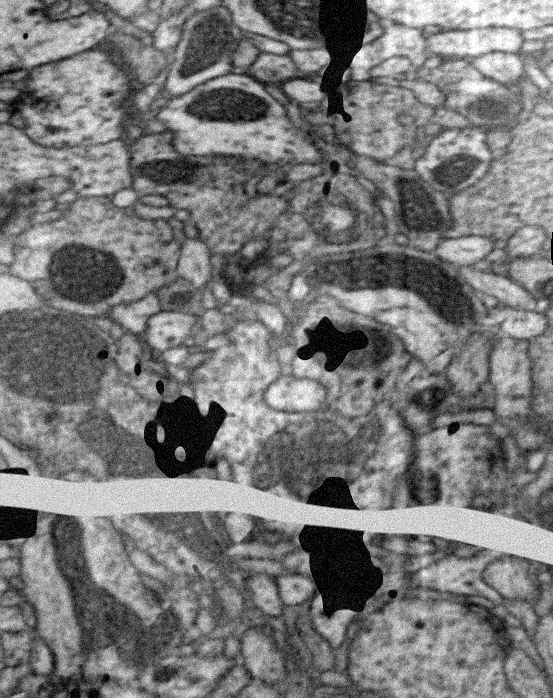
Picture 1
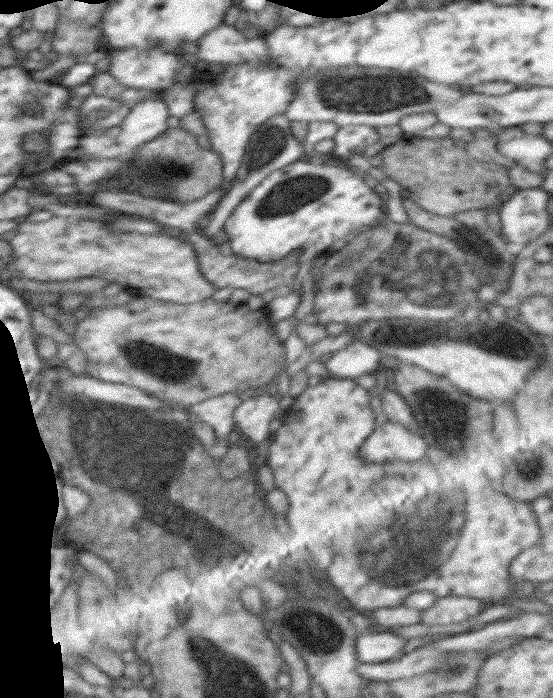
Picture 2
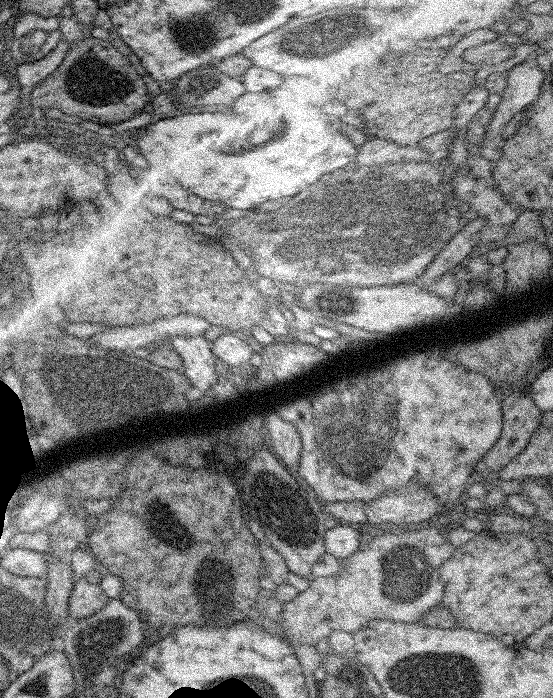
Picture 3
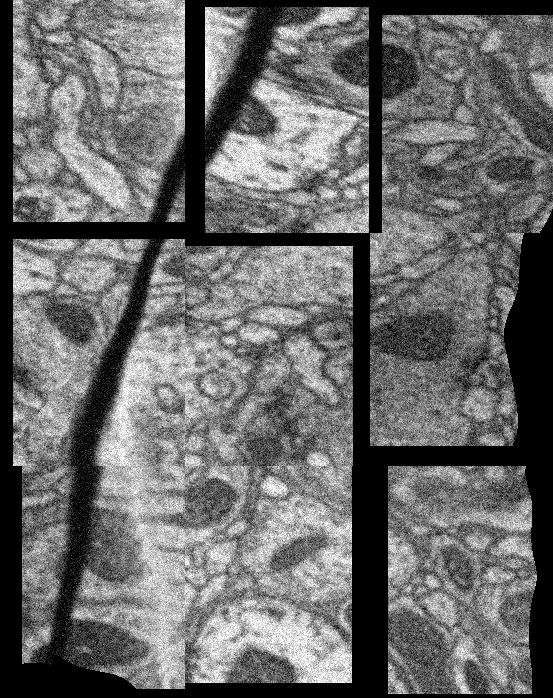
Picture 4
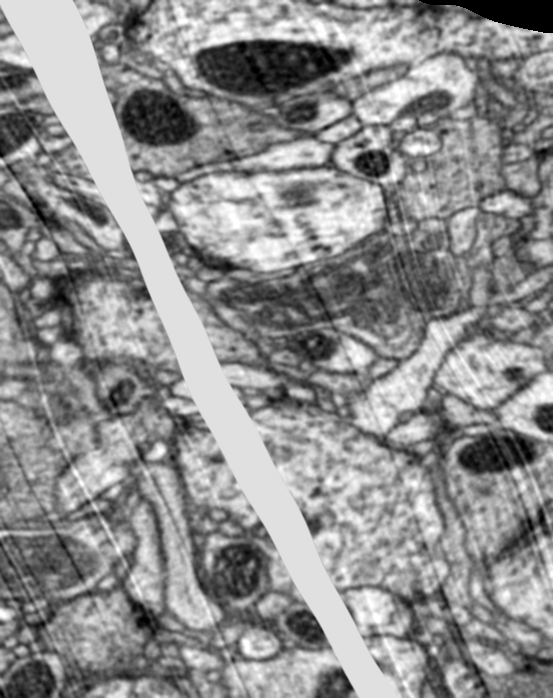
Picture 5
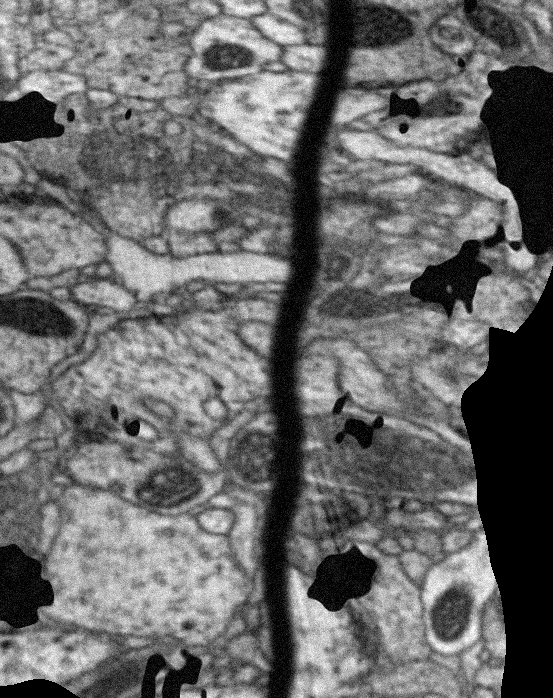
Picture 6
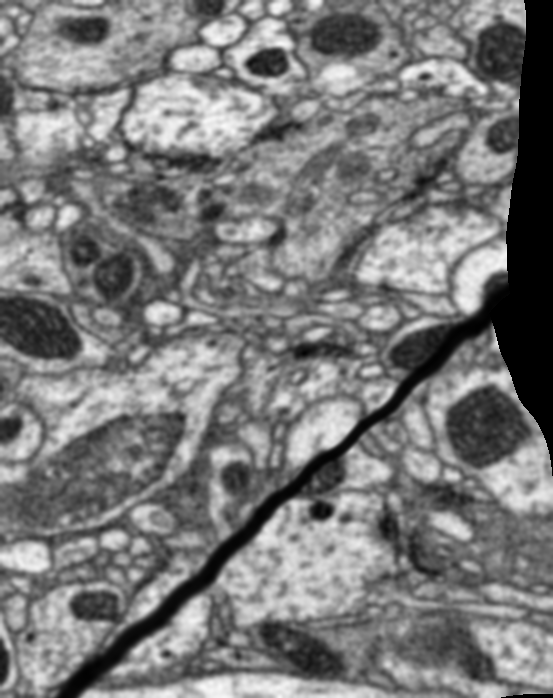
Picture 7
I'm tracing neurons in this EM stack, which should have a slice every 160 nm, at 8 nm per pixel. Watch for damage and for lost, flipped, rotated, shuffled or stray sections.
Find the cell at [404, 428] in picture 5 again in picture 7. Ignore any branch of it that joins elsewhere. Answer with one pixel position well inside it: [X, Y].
[380, 317]

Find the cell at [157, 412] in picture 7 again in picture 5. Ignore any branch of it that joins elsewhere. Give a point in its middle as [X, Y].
[33, 565]

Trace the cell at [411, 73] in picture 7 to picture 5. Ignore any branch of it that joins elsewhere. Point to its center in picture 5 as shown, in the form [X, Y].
[503, 202]

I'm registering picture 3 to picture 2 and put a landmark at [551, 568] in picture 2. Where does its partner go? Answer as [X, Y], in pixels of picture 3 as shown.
[497, 465]

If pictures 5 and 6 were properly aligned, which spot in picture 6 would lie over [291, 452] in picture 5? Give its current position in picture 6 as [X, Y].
[230, 341]

